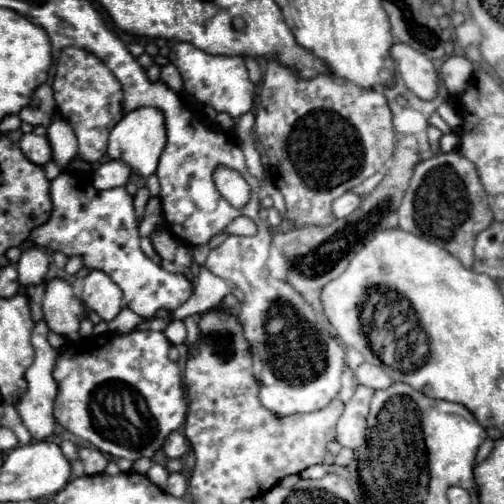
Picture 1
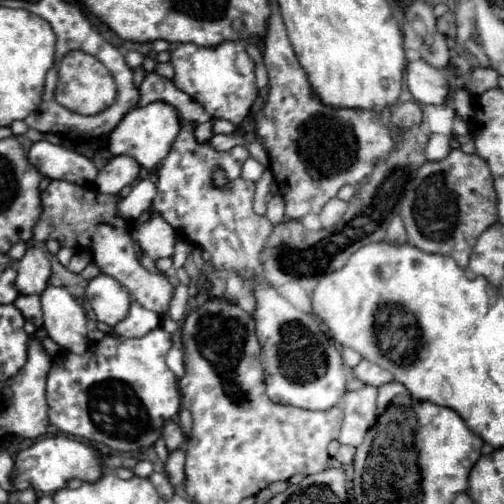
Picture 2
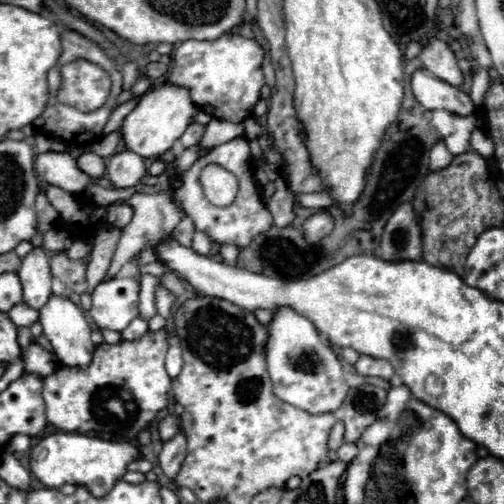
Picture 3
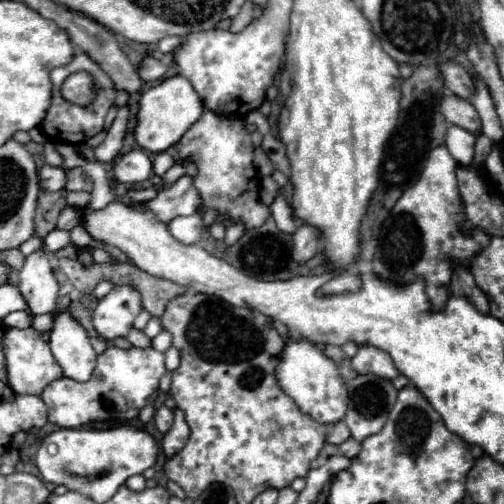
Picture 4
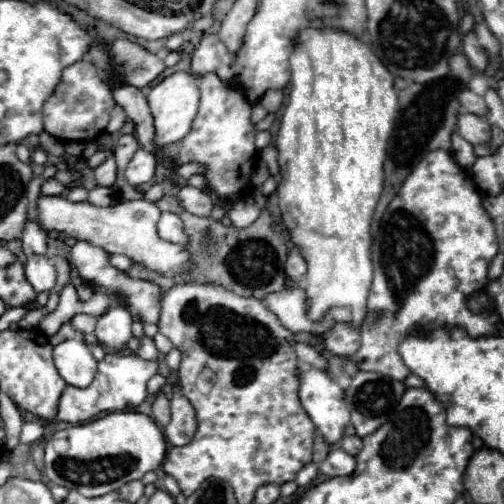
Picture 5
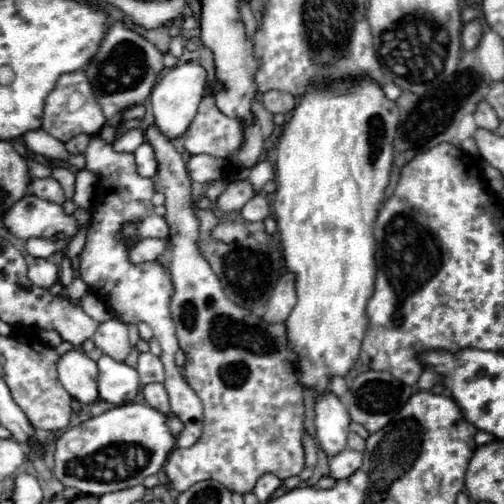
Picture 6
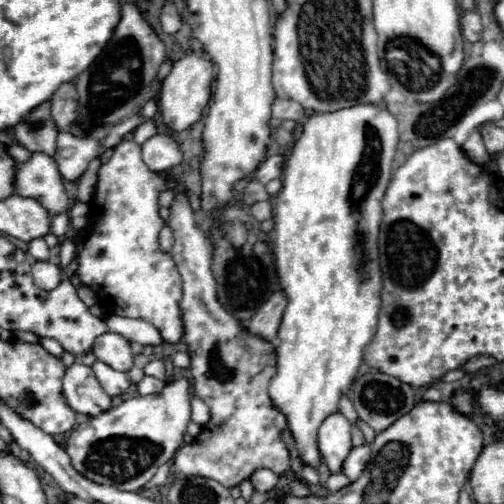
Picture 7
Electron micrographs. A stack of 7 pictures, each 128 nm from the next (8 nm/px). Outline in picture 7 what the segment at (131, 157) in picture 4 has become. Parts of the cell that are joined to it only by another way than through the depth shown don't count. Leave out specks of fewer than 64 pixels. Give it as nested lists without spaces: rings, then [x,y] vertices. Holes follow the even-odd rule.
[[[156,134],[142,144],[142,158],[152,172],[164,172],[182,162],[182,150],[172,134]]]

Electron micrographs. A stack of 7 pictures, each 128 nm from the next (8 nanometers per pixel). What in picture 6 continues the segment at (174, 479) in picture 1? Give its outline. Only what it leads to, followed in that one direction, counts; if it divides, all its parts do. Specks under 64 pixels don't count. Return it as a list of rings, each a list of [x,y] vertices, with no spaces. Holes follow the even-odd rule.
[[[94,136],[88,150],[86,150],[86,170],[90,170],[98,178],[96,198],[92,204],[92,220],[86,234],[86,244],[80,258],[80,278],[90,286],[90,290],[112,310],[110,314],[126,324],[132,322],[146,322],[152,326],[156,340],[162,346],[162,364],[166,368],[166,392],[170,396],[170,408],[178,418],[186,424],[184,432],[176,438],[176,444],[180,448],[192,446],[200,434],[202,434],[202,402],[192,392],[192,388],[186,384],[184,376],[176,376],[176,364],[174,354],[178,350],[176,340],[176,328],[170,314],[170,300],[172,300],[172,280],[166,266],[160,262],[140,262],[132,264],[128,260],[128,238],[122,232],[124,224],[136,224],[136,240],[144,238],[168,238],[169,228],[162,216],[154,214],[152,194],[154,194],[154,182],[150,178],[144,178],[136,172],[134,154],[116,152],[110,144],[106,144],[100,136]]]

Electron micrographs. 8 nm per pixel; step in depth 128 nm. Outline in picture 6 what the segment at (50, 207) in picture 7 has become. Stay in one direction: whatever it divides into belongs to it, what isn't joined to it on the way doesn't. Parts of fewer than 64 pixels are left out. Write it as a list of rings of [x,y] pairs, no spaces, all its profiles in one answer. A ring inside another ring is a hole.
[[[52,176],[50,178],[32,178],[28,188],[34,196],[40,196],[42,200],[48,200],[54,204],[64,204],[64,200],[66,200],[62,186]]]

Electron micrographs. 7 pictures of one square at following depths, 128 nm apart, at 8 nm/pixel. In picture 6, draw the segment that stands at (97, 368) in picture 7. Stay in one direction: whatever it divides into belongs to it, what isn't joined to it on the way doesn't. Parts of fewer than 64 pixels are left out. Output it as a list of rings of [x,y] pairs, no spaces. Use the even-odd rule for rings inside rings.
[[[102,356],[98,360],[98,392],[104,402],[114,406],[132,402],[140,392],[138,372],[122,362],[112,360],[110,356]]]

